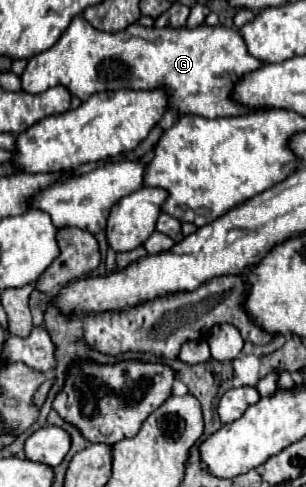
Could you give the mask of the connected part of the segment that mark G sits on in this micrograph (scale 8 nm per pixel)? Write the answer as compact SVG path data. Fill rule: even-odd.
M75 16L75 18L71 20L69 28L63 32L63 36L61 36L49 50L45 50L45 52L35 54L35 56L29 58L27 68L23 70L23 74L21 74L19 78L21 78L21 86L23 86L23 90L29 92L29 94L41 94L41 92L45 92L45 90L49 90L49 88L61 84L61 86L65 86L73 96L77 96L77 98L81 98L81 100L87 100L87 98L91 98L93 94L97 94L97 92L105 92L105 90L107 90L107 92L115 92L115 90L157 90L157 88L163 88L163 90L167 92L167 110L175 110L179 116L217 118L217 116L243 116L243 114L251 114L251 112L255 112L255 108L249 108L249 106L245 106L245 104L233 100L233 88L235 88L235 84L237 84L245 74L249 74L249 72L253 72L253 70L259 70L259 68L263 68L263 66L265 66L265 64L263 64L261 60L257 60L255 56L251 56L251 54L247 52L247 46L245 46L245 42L243 42L243 38L241 38L241 34L239 34L237 28L225 28L225 26L197 26L197 28L143 28L141 24L131 24L131 26L127 26L127 28L121 30L121 32L107 34L107 32L99 32L99 30L95 30L85 18Z

